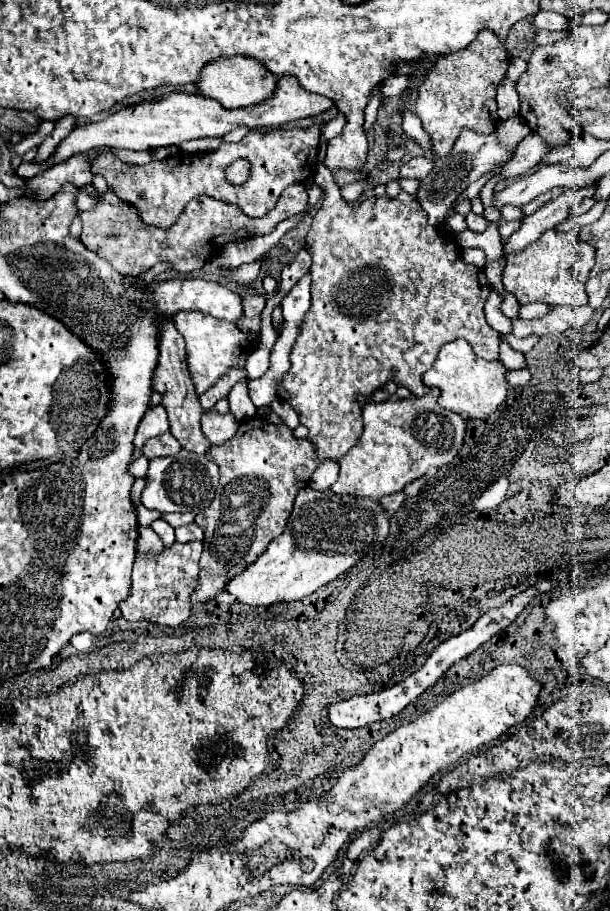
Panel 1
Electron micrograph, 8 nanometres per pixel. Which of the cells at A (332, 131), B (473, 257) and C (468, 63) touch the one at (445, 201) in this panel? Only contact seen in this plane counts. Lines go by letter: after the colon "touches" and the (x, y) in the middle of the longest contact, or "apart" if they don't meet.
A: apart
B: apart
C: touches (460, 135)

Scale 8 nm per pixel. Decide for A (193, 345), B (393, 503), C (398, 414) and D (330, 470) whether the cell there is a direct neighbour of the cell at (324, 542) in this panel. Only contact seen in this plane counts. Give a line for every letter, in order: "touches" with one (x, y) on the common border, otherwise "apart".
A: apart
B: touches (383, 507)
C: touches (353, 495)
D: touches (318, 489)

